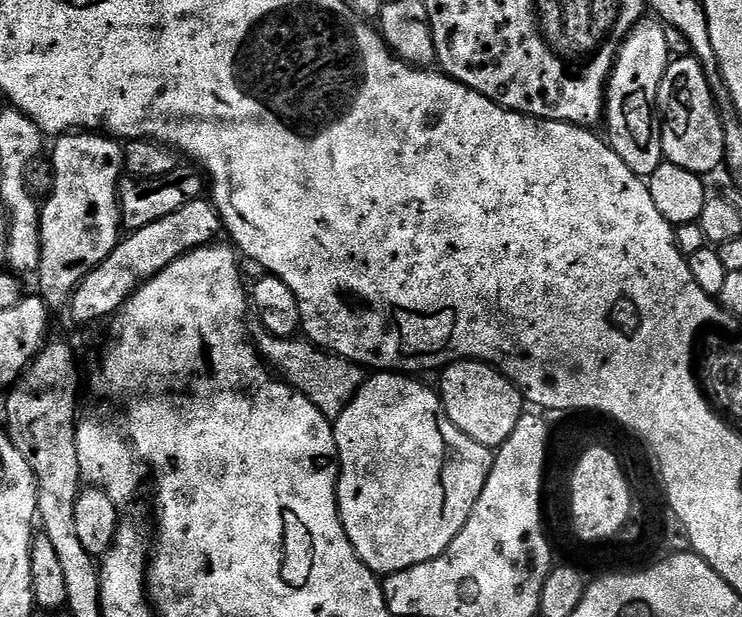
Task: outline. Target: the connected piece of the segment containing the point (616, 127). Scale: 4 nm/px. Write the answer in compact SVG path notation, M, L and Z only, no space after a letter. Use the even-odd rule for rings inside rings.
M645 18L633 28L620 45L606 89L607 143L612 145L618 158L630 166L632 173L641 178L652 176L654 170L665 163L660 137L662 121L658 115L662 78L670 63L664 30L665 25L656 18Z

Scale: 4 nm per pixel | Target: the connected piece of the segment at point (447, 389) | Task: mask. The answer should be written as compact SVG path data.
M458 360L449 364L440 373L438 395L450 422L454 422L462 434L474 438L474 442L493 450L503 446L506 438L514 434L514 426L518 426L526 412L526 401L515 384L480 360Z

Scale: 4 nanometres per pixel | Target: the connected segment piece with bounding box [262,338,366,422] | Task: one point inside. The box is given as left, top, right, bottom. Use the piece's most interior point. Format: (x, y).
(331, 382)

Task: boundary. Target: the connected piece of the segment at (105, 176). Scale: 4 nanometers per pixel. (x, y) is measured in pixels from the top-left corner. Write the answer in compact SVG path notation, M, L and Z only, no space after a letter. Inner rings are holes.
M77 130L71 134L65 134L55 141L56 144L52 148L52 193L48 196L48 201L43 201L40 210L40 266L38 269L38 277L40 276L40 289L38 295L49 309L56 310L69 303L72 299L73 292L82 282L82 278L86 278L86 274L90 274L90 270L94 270L108 257L114 250L114 246L120 243L122 239L122 221L120 218L120 182L122 173L124 172L124 149L121 141L103 134L97 134L92 130Z

